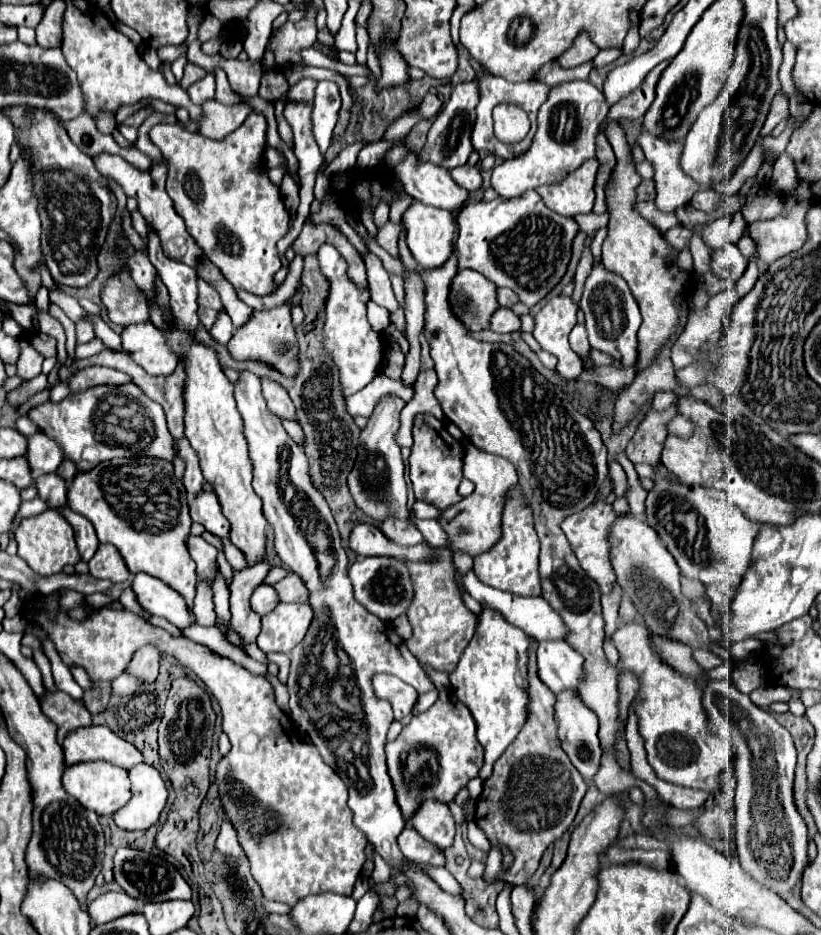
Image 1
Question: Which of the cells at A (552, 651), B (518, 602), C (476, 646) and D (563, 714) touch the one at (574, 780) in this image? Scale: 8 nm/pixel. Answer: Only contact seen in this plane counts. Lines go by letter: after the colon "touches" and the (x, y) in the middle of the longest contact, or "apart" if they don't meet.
A: touches (539, 675)
B: touches (534, 638)
C: touches (526, 711)
D: touches (560, 743)

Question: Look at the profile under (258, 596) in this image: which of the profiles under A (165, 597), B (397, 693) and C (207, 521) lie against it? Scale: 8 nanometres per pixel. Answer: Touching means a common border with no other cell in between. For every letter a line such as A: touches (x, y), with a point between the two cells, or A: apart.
A: apart
B: apart
C: apart

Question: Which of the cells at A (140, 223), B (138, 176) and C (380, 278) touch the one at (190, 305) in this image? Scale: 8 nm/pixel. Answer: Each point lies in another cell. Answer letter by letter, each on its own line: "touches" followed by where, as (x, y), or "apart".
A: touches (147, 234)
B: touches (165, 252)
C: apart

